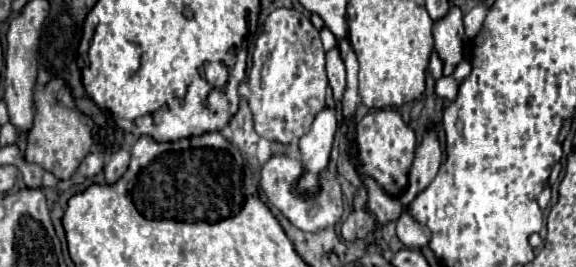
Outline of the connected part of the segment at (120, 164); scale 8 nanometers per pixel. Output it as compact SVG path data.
M119 150L111 156L111 160L107 162L105 166L105 184L115 184L127 170L127 164L129 164L129 152L127 150Z

